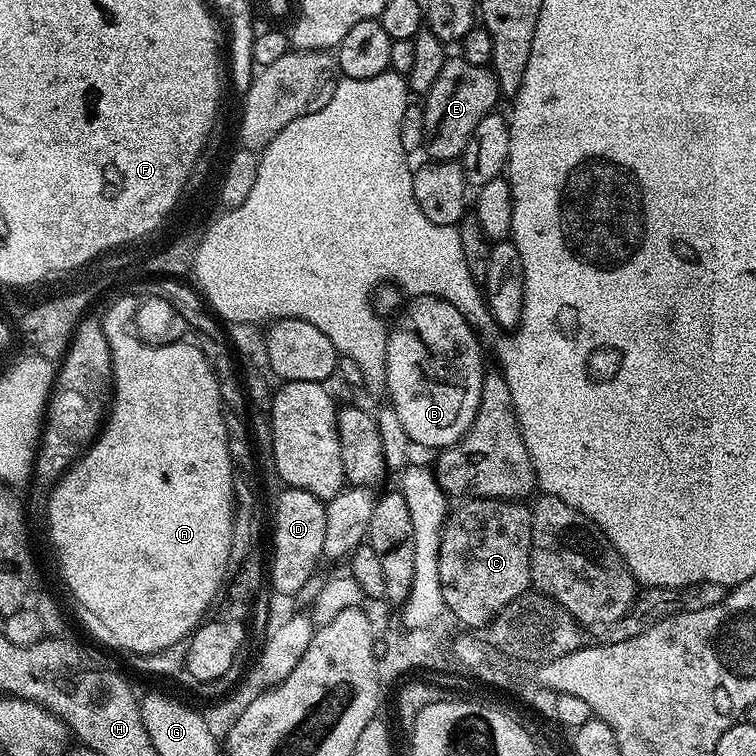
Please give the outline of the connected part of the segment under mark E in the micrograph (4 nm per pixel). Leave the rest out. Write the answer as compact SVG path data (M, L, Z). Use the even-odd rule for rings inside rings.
M448 58L442 70L423 97L424 135L423 151L429 152L433 161L455 161L463 156L466 142L470 142L470 134L474 134L474 126L482 122L482 118L493 115L496 103L502 100L502 93L496 75L491 67L482 64L471 64L463 58Z

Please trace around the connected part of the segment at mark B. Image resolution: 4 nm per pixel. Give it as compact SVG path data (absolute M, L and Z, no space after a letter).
M417 296L409 299L407 303L403 305L402 311L395 319L396 318L396 325L393 323L388 333L388 345L386 346L386 395L392 399L389 400L390 406L402 426L402 430L406 430L406 434L412 439L413 445L420 447L421 444L424 448L443 450L450 447L452 444L456 444L463 438L468 427L474 422L475 414L478 413L479 399L482 398L486 366L484 366L484 356L480 353L480 344L476 341L477 333L474 331L472 325L466 322L466 318L462 314L458 314L458 310L454 306L450 306L450 302L440 300L436 296Z

